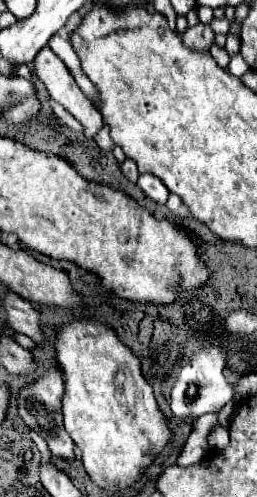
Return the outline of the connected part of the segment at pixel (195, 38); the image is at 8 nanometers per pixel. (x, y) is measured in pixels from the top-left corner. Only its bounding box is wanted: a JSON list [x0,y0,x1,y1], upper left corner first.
[181,23,215,51]

